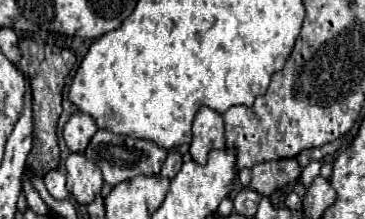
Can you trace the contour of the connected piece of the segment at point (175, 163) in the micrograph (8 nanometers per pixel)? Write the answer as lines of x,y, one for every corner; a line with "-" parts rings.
168,151
168,157
166,157
164,165
162,165
160,175
172,179
180,171
180,167
182,167
182,155
178,151

